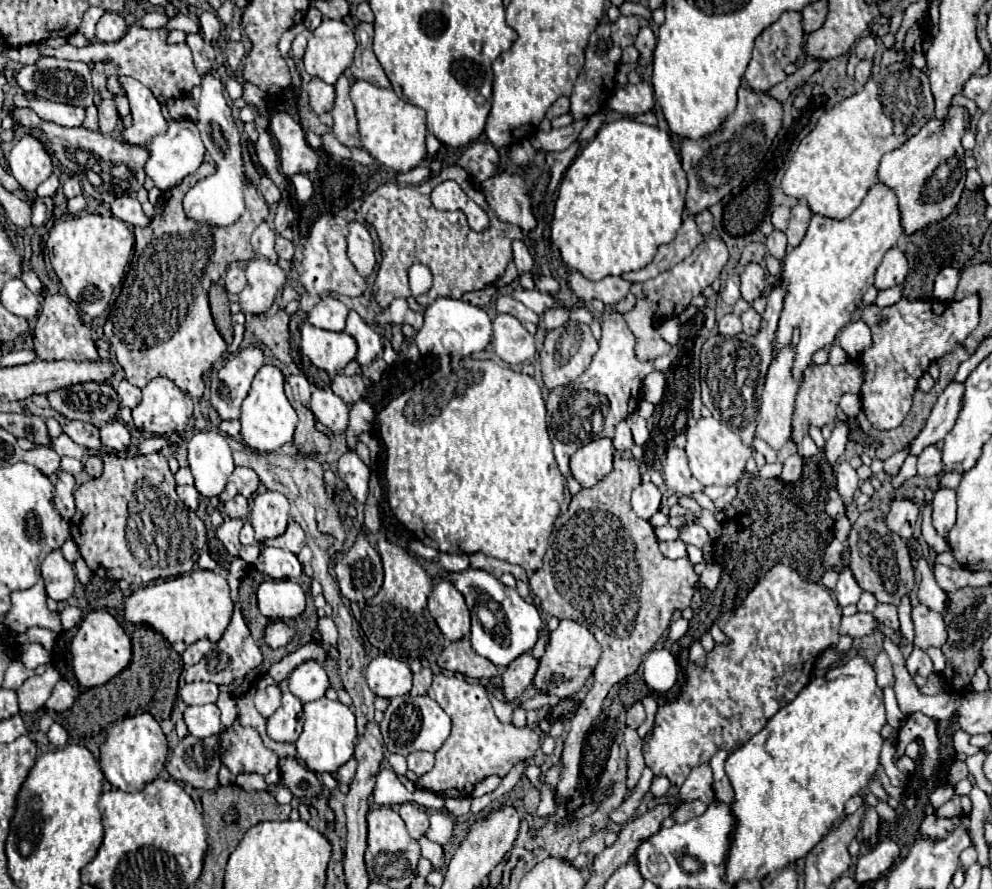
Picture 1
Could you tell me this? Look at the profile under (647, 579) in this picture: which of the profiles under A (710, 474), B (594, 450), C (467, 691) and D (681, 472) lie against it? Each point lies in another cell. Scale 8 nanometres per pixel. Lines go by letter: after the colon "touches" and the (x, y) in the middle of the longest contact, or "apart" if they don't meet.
A: apart
B: touches (605, 476)
C: apart
D: apart

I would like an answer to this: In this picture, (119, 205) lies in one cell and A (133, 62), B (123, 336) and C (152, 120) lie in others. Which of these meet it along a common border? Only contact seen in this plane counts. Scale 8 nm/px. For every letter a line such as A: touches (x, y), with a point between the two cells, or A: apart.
A: apart
B: touches (142, 226)
C: apart

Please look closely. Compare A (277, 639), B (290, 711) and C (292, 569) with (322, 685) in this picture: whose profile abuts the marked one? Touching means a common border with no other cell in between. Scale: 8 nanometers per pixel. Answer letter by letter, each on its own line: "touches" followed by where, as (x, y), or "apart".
A: apart
B: touches (296, 697)
C: apart

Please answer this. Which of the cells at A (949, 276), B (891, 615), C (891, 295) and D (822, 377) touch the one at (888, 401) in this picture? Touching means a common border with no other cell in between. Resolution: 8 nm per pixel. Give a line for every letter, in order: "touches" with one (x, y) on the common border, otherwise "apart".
A: touches (942, 299)
B: apart
C: touches (887, 305)
D: touches (863, 374)

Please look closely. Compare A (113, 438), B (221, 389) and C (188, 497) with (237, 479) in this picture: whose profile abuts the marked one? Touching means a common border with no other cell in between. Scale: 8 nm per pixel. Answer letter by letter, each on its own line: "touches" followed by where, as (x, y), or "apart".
A: apart
B: apart
C: apart

